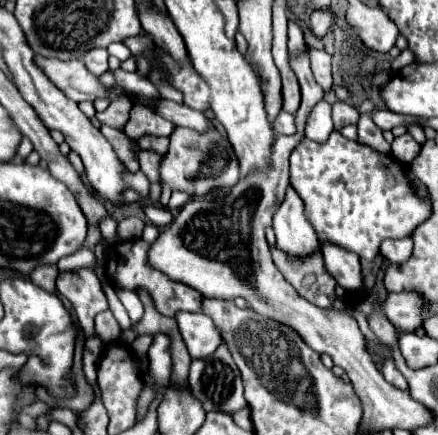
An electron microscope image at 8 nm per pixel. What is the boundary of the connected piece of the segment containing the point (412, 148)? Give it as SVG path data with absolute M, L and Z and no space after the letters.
M408 133L394 137L392 141L392 155L400 159L404 165L410 165L412 159L418 155L418 151L420 151L420 145Z

